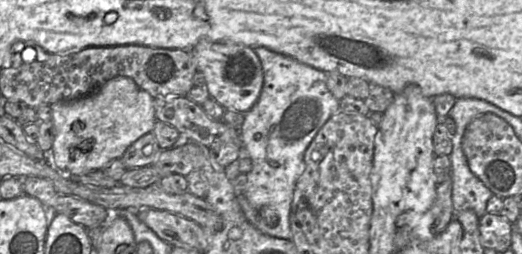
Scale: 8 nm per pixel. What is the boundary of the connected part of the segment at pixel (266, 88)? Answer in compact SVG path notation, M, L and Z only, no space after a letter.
M256 46L253 48L255 54L258 56L260 62L261 62L261 65L262 65L262 69L263 69L263 76L264 76L264 79L263 79L263 87L262 87L262 90L261 90L261 93L260 93L260 96L258 98L258 100L256 101L256 103L254 104L254 106L244 114L244 121L243 121L243 124L239 130L240 132L240 138L241 138L241 146L242 146L242 149L243 149L243 155L246 155L248 156L251 161L252 161L252 169L249 173L247 173L247 183L245 185L245 188L243 190L243 195L245 196L245 198L247 199L247 201L250 203L250 205L252 207L254 207L256 210L258 210L259 208L263 207L263 206L267 206L269 208L271 208L275 213L276 215L278 216L278 221L280 221L280 224L281 224L281 228L274 228L274 227L266 227L265 229L265 232L262 232L263 234L266 234L266 235L269 235L269 236L273 236L273 237L277 237L277 238L281 238L281 237L287 237L287 235L291 235L291 234L286 234L286 228L283 228L282 229L282 215L283 213L285 212L285 225L286 225L286 216L290 216L290 212L291 212L291 205L292 205L292 200L293 200L293 195L294 195L294 189L295 189L295 185L296 185L296 182L297 182L297 179L299 178L299 176L301 175L302 171L303 171L303 164L304 164L304 154L305 154L305 151L307 149L307 147L310 145L310 143L312 142L313 138L315 137L315 135L317 134L317 132L320 130L320 128L326 123L326 121L332 117L333 115L337 114L340 112L340 106L339 106L339 100L336 99L332 93L328 90L327 88L327 84L326 84L326 73L319 70L319 69L316 69L314 67L311 67L309 65L306 65L306 64L303 64L299 61L297 61L296 59L294 58L291 58L289 56L286 56L286 55L283 55L283 54L280 54L280 53L277 53L267 47L263 47L263 46Z

